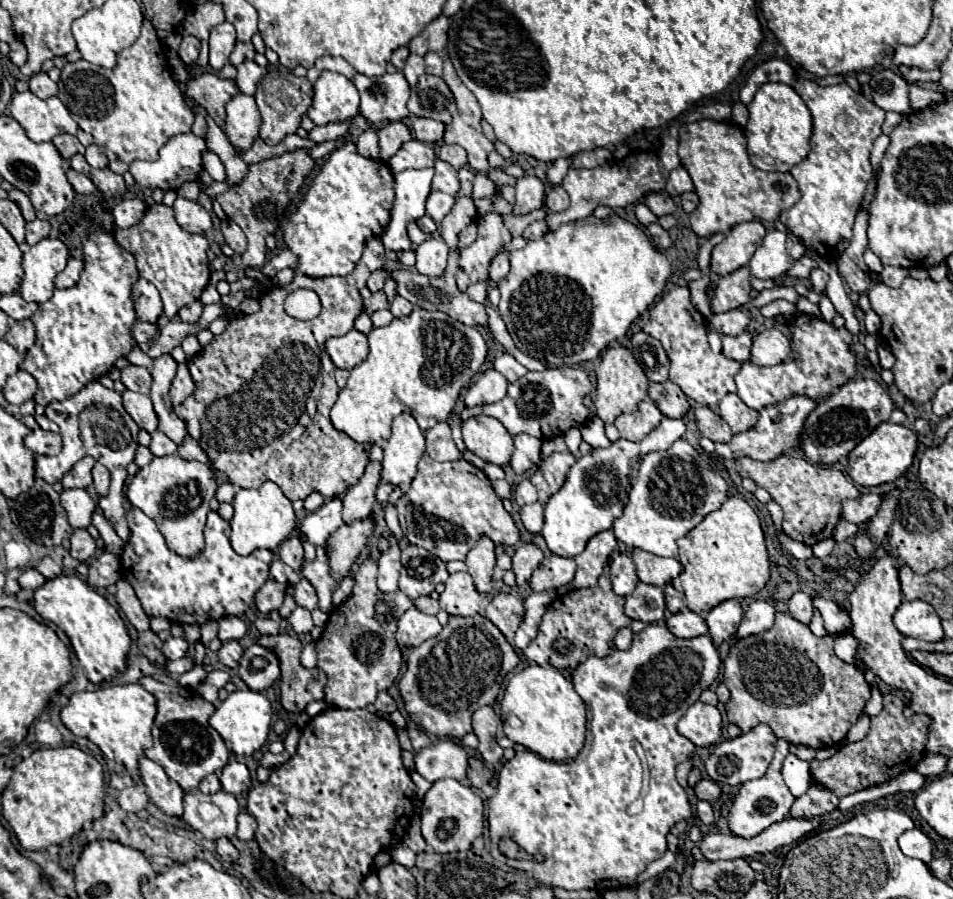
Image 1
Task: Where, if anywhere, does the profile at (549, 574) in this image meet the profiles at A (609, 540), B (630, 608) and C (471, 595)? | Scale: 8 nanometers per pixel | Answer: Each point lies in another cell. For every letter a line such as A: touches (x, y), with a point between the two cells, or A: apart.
A: touches (574, 574)
B: apart
C: apart

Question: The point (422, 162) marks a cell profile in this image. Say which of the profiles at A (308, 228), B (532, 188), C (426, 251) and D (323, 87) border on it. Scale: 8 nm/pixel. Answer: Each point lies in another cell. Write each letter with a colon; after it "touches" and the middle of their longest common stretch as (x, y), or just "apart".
A: touches (389, 168)
B: apart
C: apart
D: apart

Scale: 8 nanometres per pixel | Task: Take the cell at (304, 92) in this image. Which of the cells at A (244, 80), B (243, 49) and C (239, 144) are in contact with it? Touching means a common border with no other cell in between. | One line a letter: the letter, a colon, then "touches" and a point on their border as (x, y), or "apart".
A: touches (258, 83)
B: apart
C: touches (259, 115)

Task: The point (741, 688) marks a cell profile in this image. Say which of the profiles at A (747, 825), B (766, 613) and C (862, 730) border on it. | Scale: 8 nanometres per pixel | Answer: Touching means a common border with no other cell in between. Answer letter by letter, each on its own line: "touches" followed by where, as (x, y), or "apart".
A: touches (783, 740)
B: touches (761, 632)
C: touches (852, 724)

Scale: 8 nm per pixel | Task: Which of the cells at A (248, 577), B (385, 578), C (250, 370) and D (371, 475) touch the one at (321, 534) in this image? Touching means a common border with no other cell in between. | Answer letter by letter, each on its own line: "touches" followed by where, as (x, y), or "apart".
A: apart
B: apart
C: touches (332, 498)
D: touches (341, 510)

